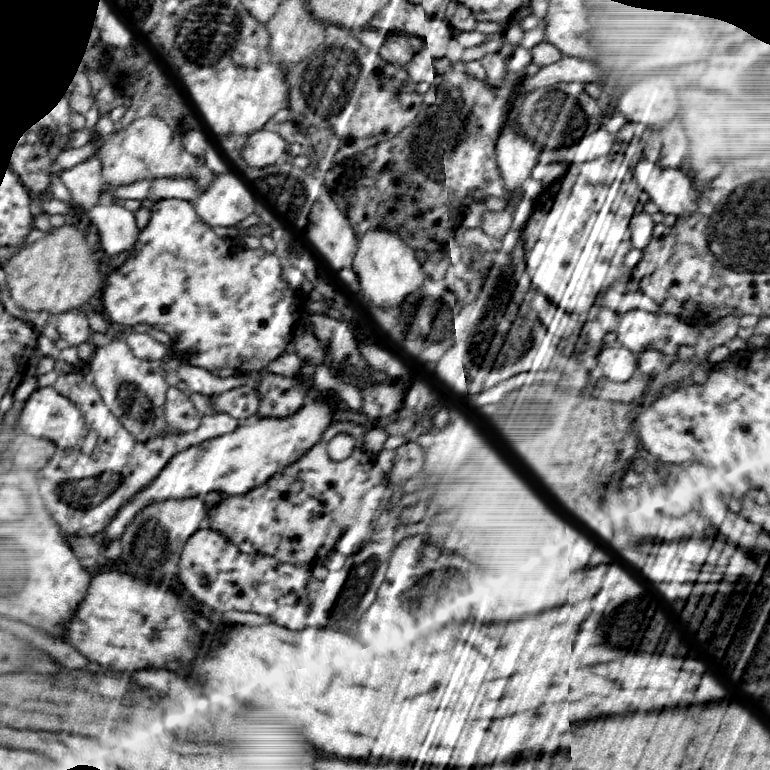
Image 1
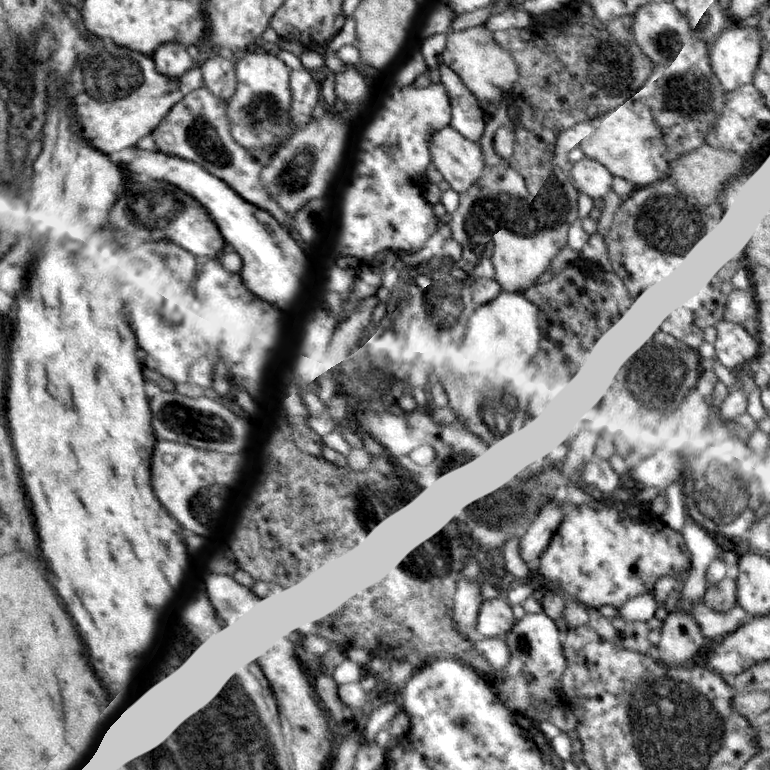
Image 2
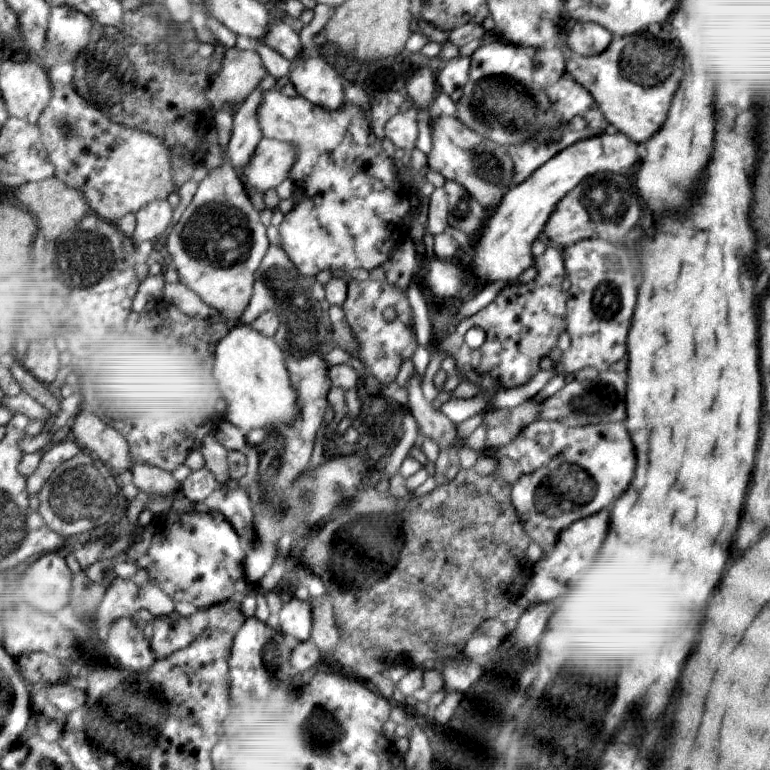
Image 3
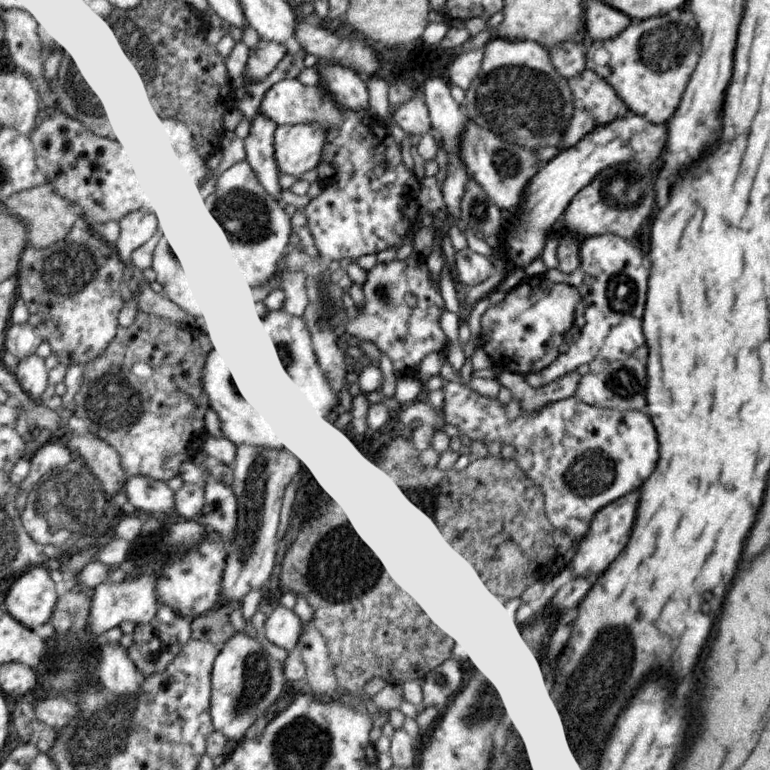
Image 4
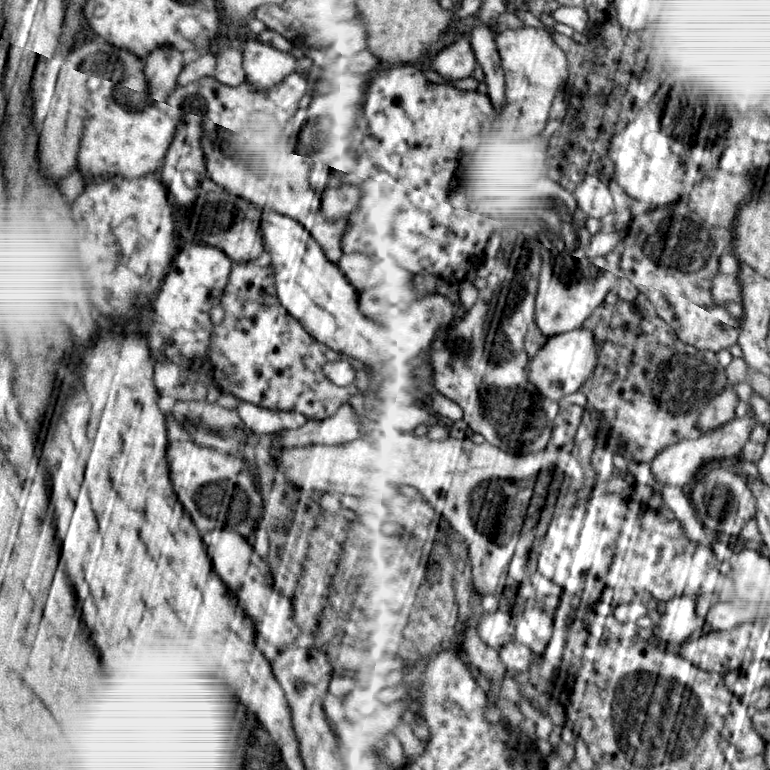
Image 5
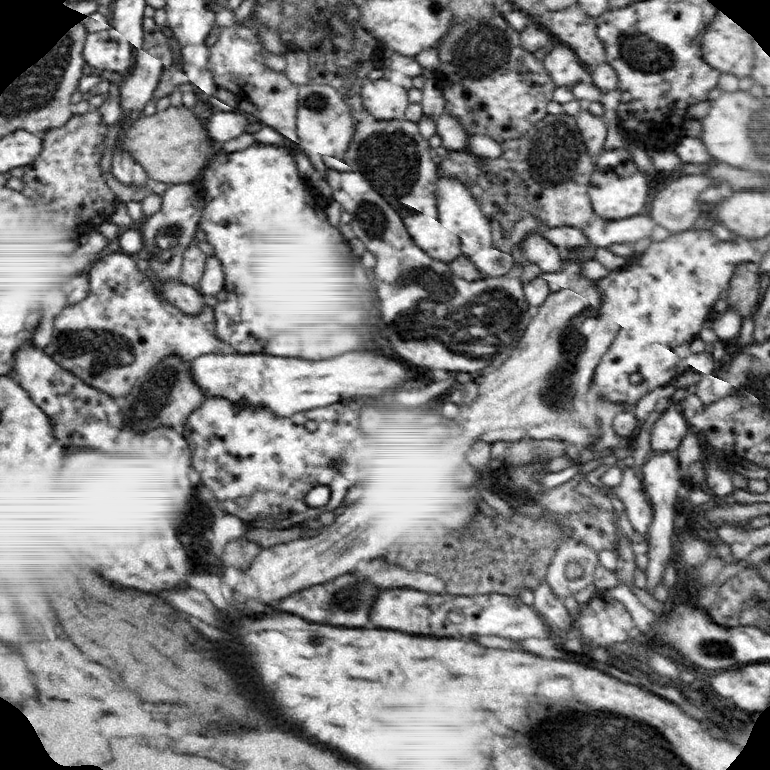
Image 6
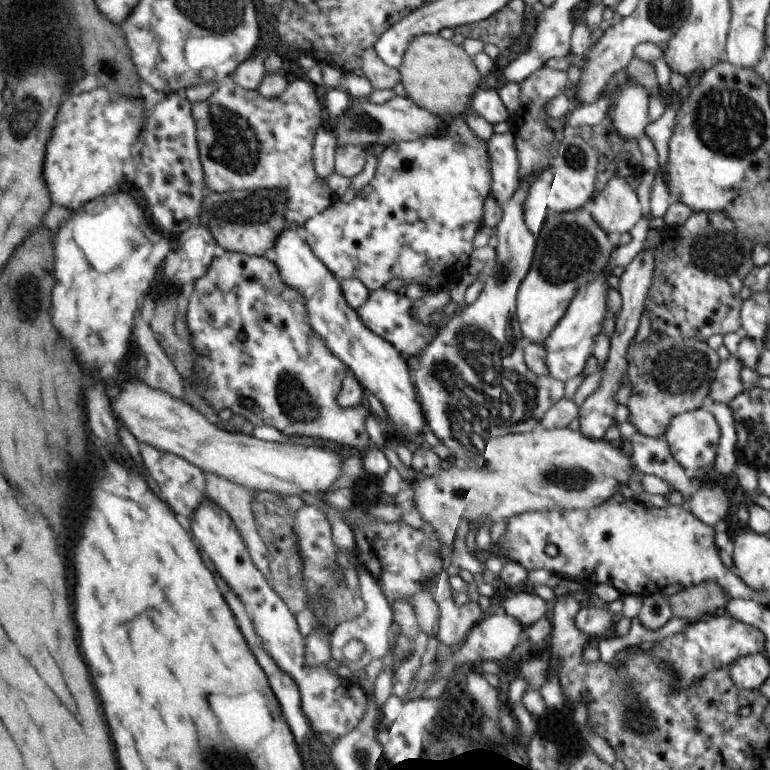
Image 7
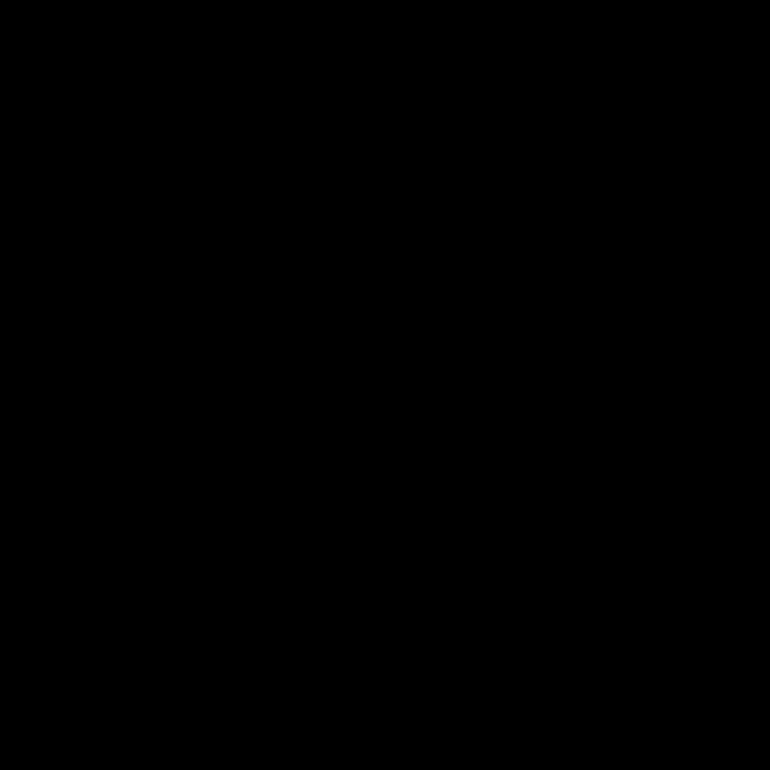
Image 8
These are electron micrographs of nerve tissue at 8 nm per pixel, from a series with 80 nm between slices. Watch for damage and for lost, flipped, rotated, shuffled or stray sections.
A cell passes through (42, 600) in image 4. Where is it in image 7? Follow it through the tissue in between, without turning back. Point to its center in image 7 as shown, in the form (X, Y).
(758, 561)

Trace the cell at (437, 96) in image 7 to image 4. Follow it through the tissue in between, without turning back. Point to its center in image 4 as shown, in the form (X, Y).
(393, 11)

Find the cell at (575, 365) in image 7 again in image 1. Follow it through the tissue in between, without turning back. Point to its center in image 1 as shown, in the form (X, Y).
(389, 270)

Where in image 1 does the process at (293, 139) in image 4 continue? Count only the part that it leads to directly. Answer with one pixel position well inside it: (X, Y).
(228, 202)

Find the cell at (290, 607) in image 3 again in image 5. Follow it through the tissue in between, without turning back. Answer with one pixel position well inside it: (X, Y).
(496, 628)

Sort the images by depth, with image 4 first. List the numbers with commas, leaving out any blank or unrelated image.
4, 3, 2, 1, 5, 6, 7

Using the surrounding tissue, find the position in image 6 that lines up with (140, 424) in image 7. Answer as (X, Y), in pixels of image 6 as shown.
(265, 594)

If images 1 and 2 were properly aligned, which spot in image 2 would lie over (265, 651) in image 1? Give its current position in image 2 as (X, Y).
(103, 347)

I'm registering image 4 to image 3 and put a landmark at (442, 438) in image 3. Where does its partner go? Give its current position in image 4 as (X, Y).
(471, 419)

